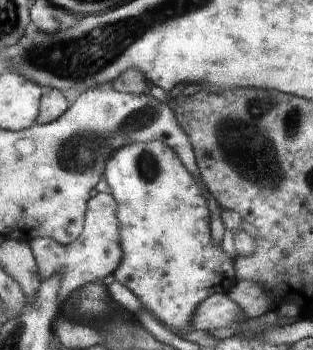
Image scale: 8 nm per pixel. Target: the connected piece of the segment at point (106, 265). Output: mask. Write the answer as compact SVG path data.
M95 193L90 202L86 231L78 242L63 245L53 237L37 237L34 242L40 276L49 279L57 273L63 273L63 285L59 301L67 305L71 297L91 283L103 283L111 274L115 274L123 263L123 245L121 245L121 223L119 223L119 201L113 193Z

